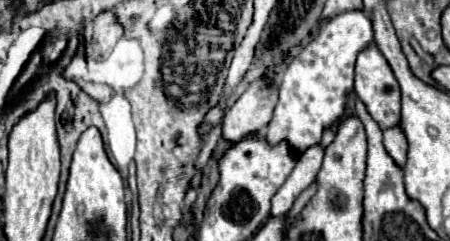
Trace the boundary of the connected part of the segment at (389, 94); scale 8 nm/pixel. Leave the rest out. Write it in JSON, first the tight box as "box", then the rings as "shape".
{"box":[354,43,400,129],"shape":[[[374,43],[364,47],[356,57],[354,89],[356,89],[356,95],[364,101],[372,119],[380,125],[380,129],[394,127],[400,121],[400,87],[396,85],[396,77],[392,77],[388,61],[384,61],[384,55],[378,51]]]}

